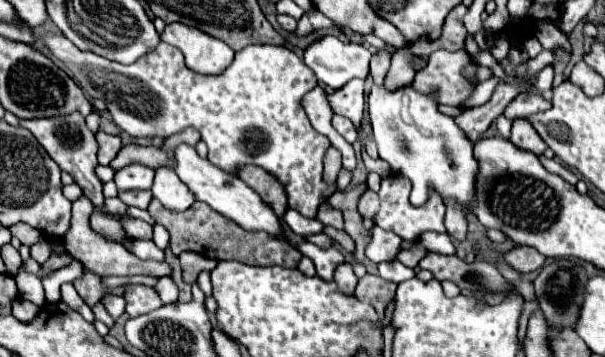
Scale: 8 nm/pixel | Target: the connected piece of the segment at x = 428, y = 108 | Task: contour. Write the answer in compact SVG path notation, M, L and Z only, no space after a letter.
M413 84L403 86L399 90L387 90L387 86L373 86L369 92L369 118L371 118L371 128L373 128L373 140L379 150L379 158L389 162L391 172L405 176L411 180L413 190L411 190L411 204L413 206L423 206L429 200L429 192L437 192L443 200L451 198L455 200L463 214L469 216L473 214L471 204L475 202L475 182L479 176L479 162L473 154L473 144L465 136L465 132L455 124L453 116L447 116L439 112L439 102L437 102L437 92L431 90L427 94L417 92Z

